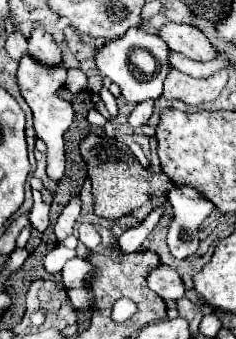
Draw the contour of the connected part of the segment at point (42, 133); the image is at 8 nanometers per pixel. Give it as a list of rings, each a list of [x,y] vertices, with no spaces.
[[[24,55],[20,61],[20,69],[18,69],[18,85],[22,91],[22,97],[26,99],[26,103],[30,105],[32,113],[34,113],[34,129],[36,135],[48,145],[48,167],[46,167],[46,175],[48,179],[62,179],[64,175],[64,131],[70,127],[74,111],[72,105],[64,99],[60,99],[56,95],[56,89],[60,89],[66,81],[66,69],[62,65],[56,67],[46,67],[38,61],[34,61],[34,57]]]

